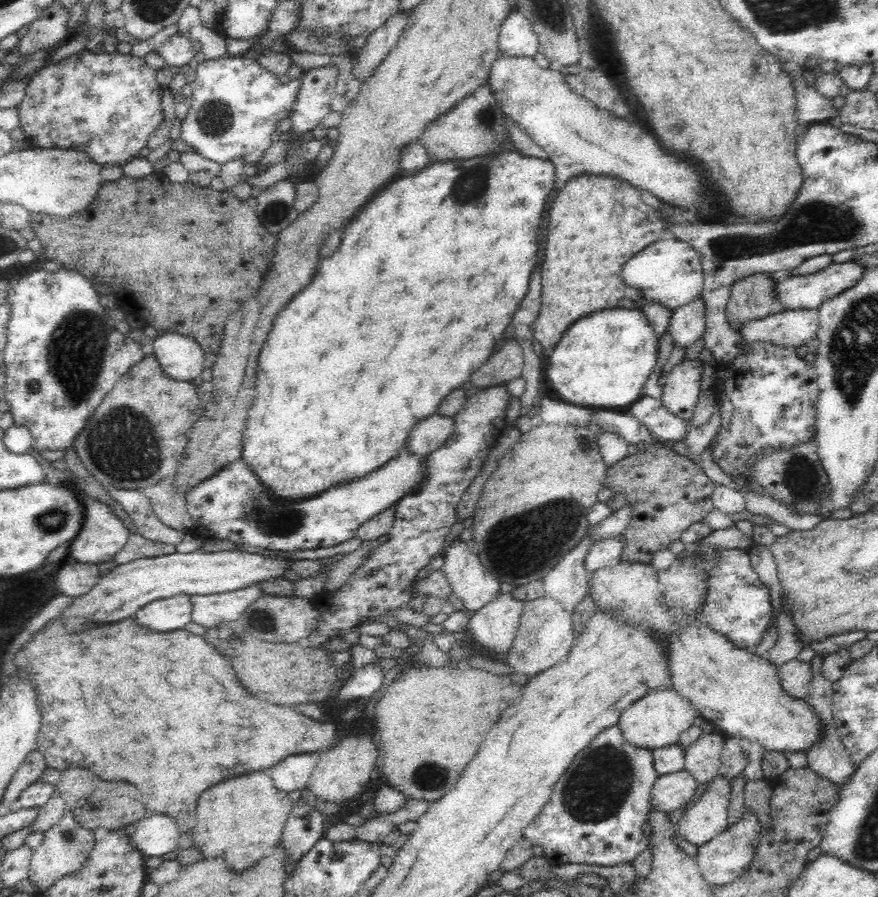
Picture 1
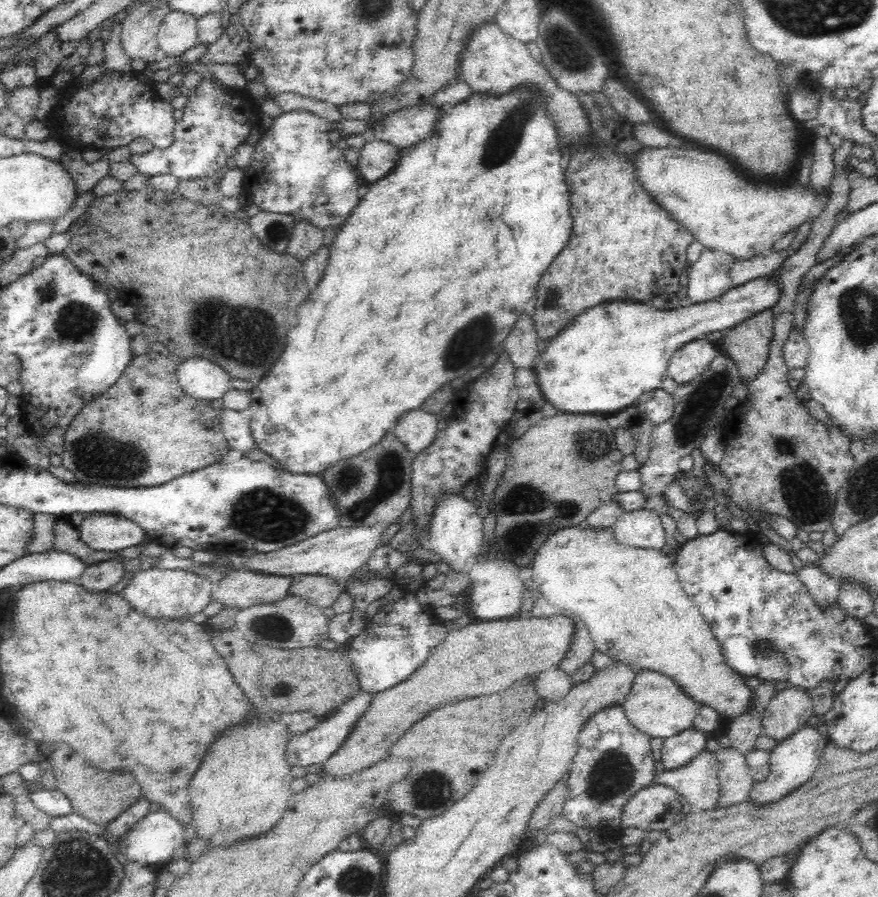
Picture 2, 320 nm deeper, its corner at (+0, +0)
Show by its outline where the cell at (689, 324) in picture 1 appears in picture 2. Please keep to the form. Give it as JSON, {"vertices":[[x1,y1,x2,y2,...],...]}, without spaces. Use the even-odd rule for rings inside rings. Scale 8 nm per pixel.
{"vertices":[[704,248,688,274,689,303,702,304,730,290,733,287,730,276,732,262,734,258,730,254]]}

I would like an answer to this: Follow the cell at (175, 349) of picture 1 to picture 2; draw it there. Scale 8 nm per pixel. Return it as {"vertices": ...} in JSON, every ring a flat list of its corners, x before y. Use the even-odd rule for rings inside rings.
{"vertices":[[201,356,182,359,176,366,176,376,182,390,196,400,218,400,231,388,231,376]]}

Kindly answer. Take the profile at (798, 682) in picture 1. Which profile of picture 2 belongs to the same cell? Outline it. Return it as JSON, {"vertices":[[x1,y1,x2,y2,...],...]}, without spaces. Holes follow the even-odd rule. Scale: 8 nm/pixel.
{"vertices":[[789,687,776,692,763,714,762,734,782,742,806,727,808,719,815,716,813,708,812,697,804,689]]}

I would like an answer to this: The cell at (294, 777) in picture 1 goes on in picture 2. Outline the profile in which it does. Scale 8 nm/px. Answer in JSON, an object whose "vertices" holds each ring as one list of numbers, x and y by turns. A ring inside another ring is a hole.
{"vertices":[[360,692,358,696,354,696,348,702,344,702,338,708,338,712,332,714,330,718,318,722,314,728,305,733,291,737,292,740,289,739,288,748,286,748,286,761,290,763,290,766,303,767,311,764,320,766,323,762,326,762,346,742,346,738,350,736,350,732,352,732,358,720,368,711,368,706,370,706,374,695,374,693,370,692]]}

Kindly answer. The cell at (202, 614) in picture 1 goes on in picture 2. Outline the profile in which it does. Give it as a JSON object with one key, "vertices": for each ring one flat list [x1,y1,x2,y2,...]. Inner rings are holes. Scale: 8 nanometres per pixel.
{"vertices":[[250,570,230,571,214,586,212,600,238,610,282,600,291,594,291,576,270,575]]}

